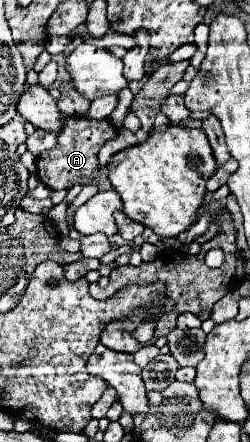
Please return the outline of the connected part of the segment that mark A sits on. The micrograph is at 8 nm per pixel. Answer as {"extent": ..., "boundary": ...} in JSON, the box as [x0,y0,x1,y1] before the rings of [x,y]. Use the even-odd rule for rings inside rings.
{"extent":[36,115,116,191],"boundary":[[[76,115],[70,117],[64,123],[64,129],[58,135],[56,147],[52,147],[52,149],[38,155],[38,159],[36,159],[38,179],[46,187],[50,187],[52,191],[70,189],[76,183],[80,183],[80,185],[92,185],[94,183],[94,185],[98,185],[98,191],[112,189],[106,175],[94,175],[94,173],[100,169],[100,163],[98,163],[100,147],[108,139],[114,139],[114,137],[116,137],[116,127],[108,119],[96,121],[96,119],[88,119],[88,117],[76,117]]]}

